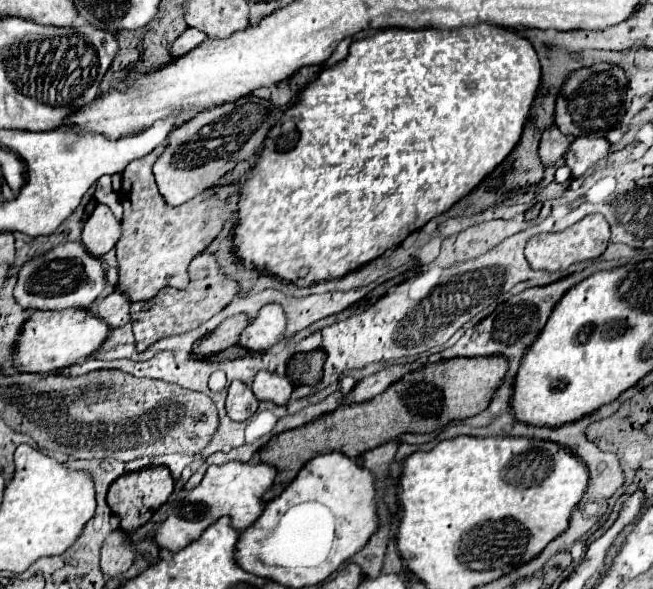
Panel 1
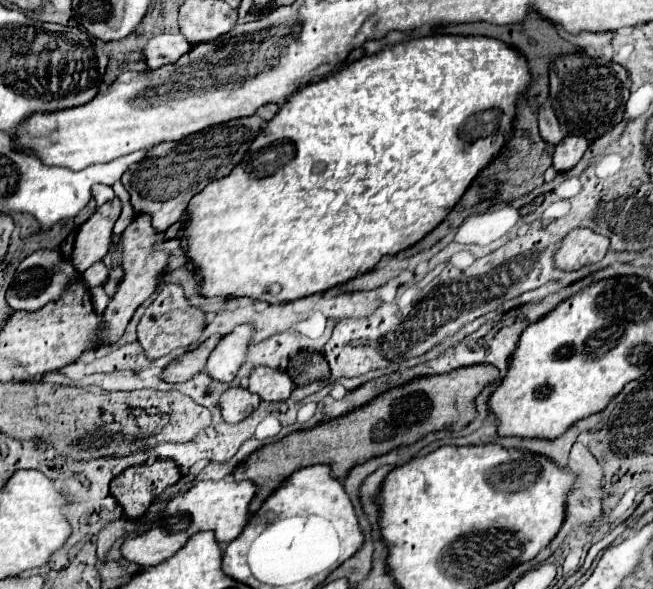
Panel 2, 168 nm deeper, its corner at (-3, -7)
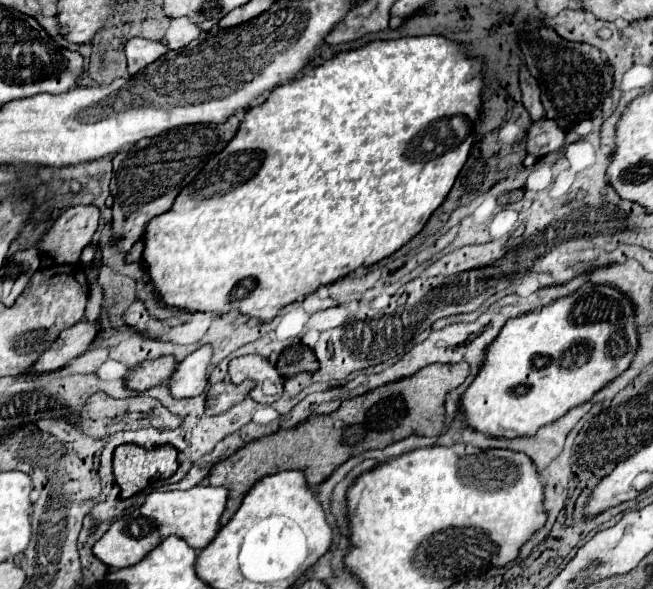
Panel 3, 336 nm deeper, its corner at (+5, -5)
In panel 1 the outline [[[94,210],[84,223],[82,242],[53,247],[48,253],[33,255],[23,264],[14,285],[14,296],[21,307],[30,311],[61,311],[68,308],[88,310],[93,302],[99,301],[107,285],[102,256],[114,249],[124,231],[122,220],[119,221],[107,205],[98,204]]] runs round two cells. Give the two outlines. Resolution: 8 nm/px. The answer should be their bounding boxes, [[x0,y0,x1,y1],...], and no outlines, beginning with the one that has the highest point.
[[82,204,122,258],[14,242,105,311]]

